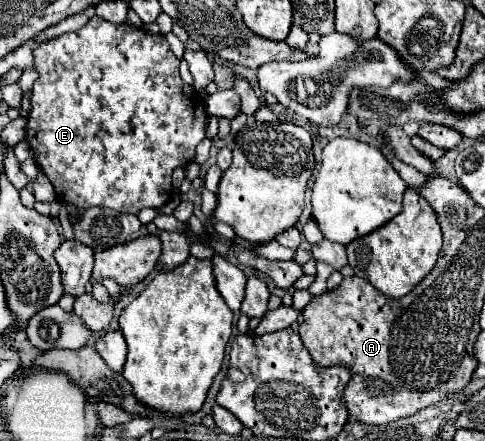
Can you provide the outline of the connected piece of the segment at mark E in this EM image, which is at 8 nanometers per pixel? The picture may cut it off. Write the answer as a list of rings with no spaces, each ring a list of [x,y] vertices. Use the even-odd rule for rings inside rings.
[[[93,16],[87,22],[87,26],[83,26],[79,32],[57,36],[55,40],[49,40],[49,42],[41,44],[39,48],[35,48],[33,60],[35,60],[33,70],[39,74],[39,78],[35,80],[33,90],[31,90],[31,112],[29,112],[29,120],[27,120],[27,142],[31,146],[31,152],[37,160],[37,164],[41,166],[43,174],[55,186],[57,198],[61,202],[75,204],[79,210],[87,210],[89,206],[99,206],[99,208],[113,208],[113,210],[131,212],[131,214],[137,214],[143,208],[161,208],[165,202],[169,202],[171,190],[173,190],[171,188],[171,174],[173,174],[175,168],[189,166],[195,160],[195,148],[207,136],[209,116],[207,116],[207,112],[203,112],[203,100],[199,98],[195,88],[185,84],[179,78],[179,60],[171,52],[165,36],[161,36],[161,34],[149,36],[141,28],[133,28],[129,24],[111,24],[111,22],[107,22],[99,16]]]

